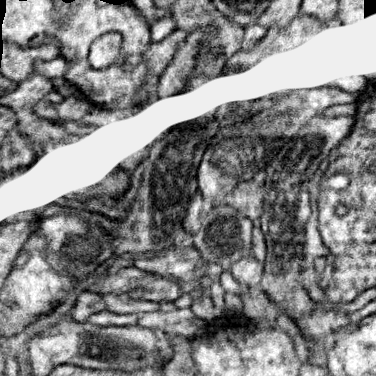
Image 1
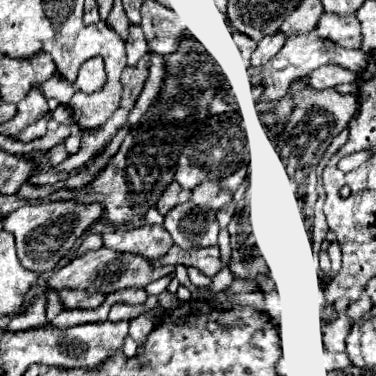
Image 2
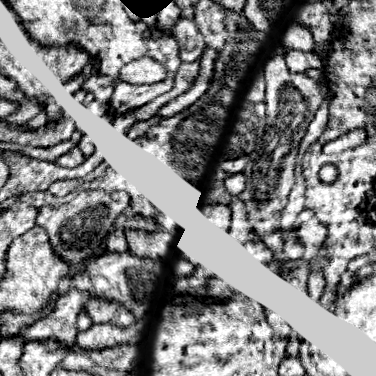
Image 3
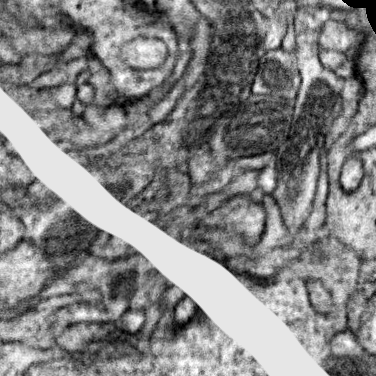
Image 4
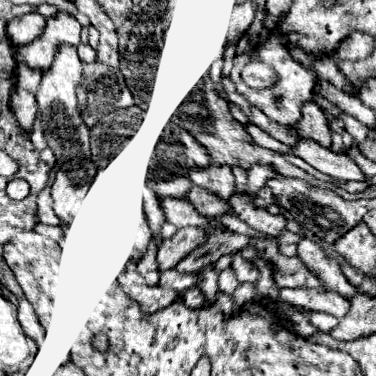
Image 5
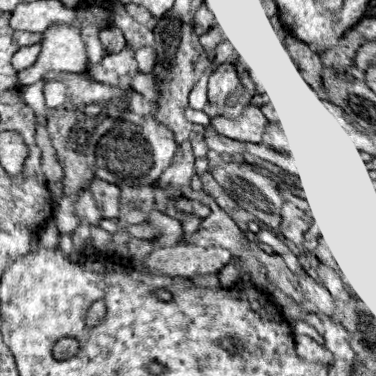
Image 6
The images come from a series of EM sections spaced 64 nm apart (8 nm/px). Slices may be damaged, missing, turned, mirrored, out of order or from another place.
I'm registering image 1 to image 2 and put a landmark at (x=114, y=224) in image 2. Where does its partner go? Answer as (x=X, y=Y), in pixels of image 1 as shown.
(x=143, y=246)

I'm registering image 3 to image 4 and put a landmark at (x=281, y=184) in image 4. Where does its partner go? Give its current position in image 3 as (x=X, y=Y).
(x=250, y=186)

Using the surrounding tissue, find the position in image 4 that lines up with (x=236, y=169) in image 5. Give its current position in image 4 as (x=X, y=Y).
(x=185, y=149)

